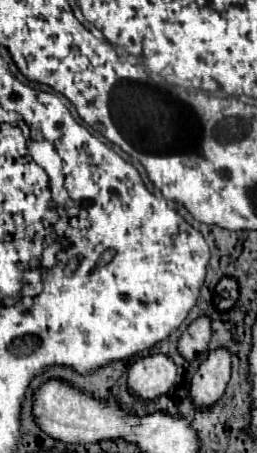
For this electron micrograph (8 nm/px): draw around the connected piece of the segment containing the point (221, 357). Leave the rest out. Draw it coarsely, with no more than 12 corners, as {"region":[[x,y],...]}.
{"region":[[210,351],[190,379],[188,397],[210,409],[230,379],[230,353]]}

